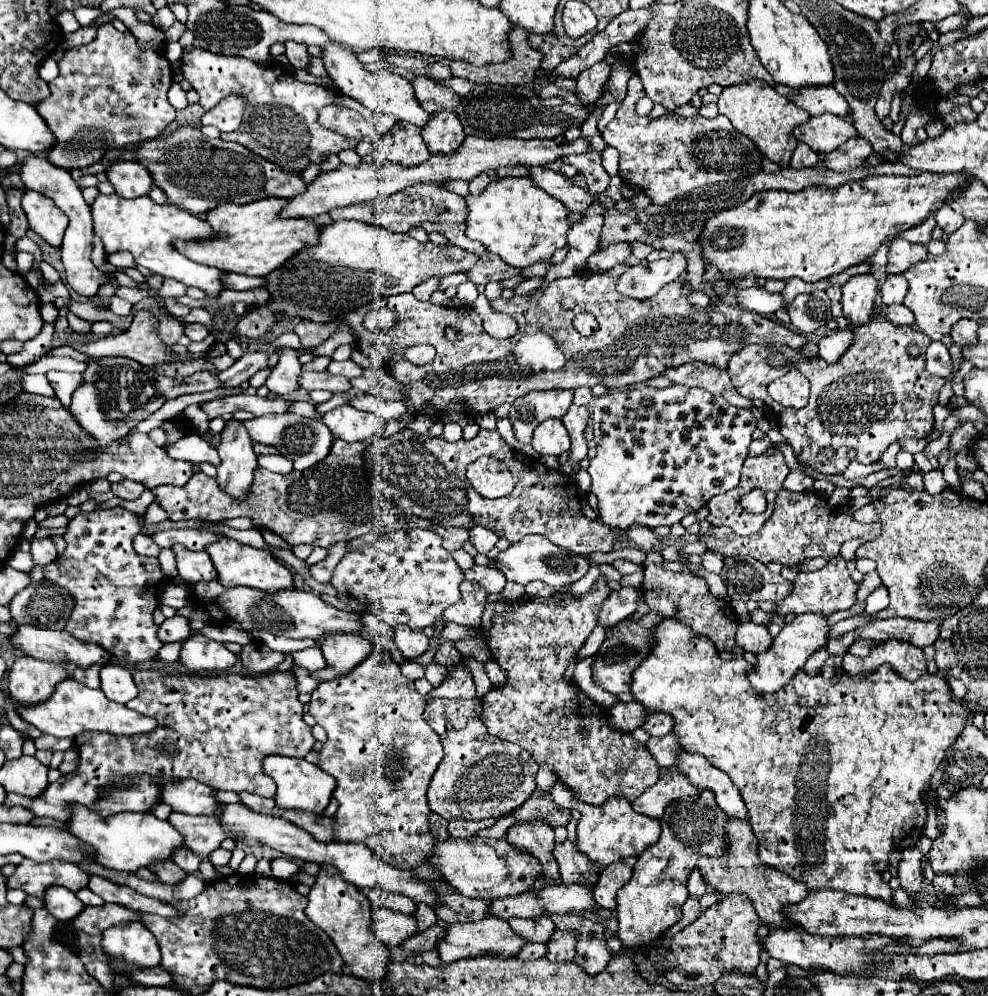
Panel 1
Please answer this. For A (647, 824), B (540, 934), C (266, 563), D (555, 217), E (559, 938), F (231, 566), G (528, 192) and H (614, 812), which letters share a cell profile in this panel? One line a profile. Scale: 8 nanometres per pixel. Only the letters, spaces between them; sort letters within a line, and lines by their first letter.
A H
B
C F
D G
E

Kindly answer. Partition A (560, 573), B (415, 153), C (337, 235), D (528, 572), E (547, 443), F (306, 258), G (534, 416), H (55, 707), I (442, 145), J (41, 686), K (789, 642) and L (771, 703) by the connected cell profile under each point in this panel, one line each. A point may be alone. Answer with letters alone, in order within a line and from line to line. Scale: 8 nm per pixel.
A D
B
C F
E
G
H
I
J
K
L

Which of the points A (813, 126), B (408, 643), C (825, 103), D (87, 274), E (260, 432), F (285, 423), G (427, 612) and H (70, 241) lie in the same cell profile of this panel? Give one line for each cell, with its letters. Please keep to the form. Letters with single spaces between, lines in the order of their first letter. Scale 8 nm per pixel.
A
B
C
D H
E F
G

